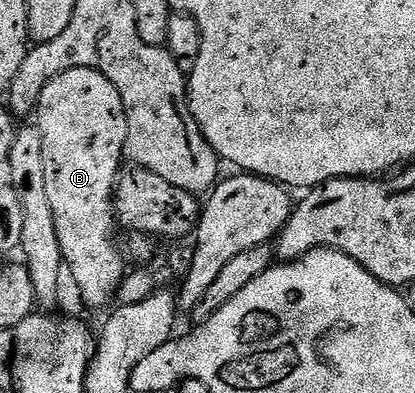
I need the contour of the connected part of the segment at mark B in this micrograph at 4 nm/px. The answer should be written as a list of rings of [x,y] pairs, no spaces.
[[[83,66],[65,70],[40,92],[36,125],[44,140],[44,189],[48,205],[52,207],[52,220],[56,224],[56,240],[60,242],[63,263],[68,267],[69,277],[70,274],[74,277],[74,286],[84,305],[94,310],[101,306],[109,307],[109,302],[116,298],[124,281],[122,254],[114,243],[114,187],[118,185],[118,161],[123,161],[128,136],[122,91],[99,70]]]

